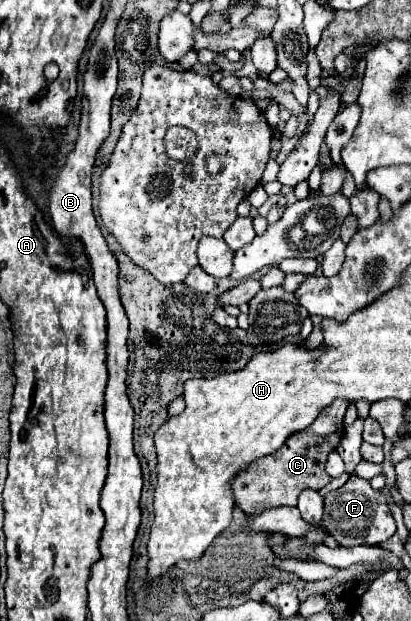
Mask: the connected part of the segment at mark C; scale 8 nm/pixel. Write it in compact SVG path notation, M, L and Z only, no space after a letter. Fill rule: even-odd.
M332 402L308 430L302 430L300 434L288 438L280 450L274 454L262 456L256 462L252 462L248 468L244 468L232 482L232 490L236 496L236 504L246 514L262 514L270 508L278 506L296 506L296 500L304 488L320 490L330 482L330 476L324 470L328 454L340 444L340 438L344 434L344 412L348 408L348 402Z

